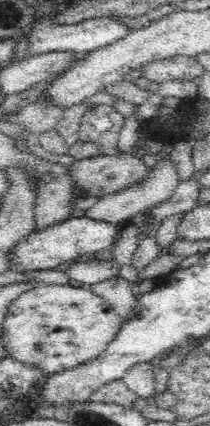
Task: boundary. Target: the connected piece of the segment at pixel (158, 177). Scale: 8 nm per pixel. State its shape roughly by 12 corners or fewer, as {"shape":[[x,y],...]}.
{"shape":[[170,158],[103,196],[87,217],[121,225],[172,198],[180,184]]}

